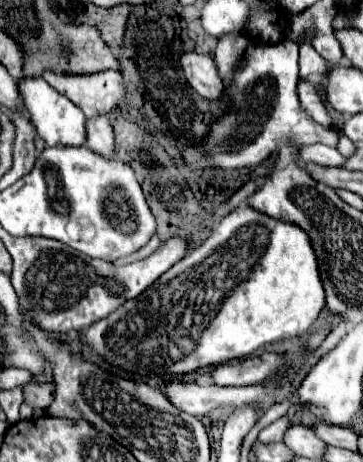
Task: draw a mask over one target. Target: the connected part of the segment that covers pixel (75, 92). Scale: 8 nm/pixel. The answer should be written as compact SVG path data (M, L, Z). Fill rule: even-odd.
M114 70L92 76L44 74L44 80L70 102L74 102L86 114L86 118L110 114L126 98L122 74Z

